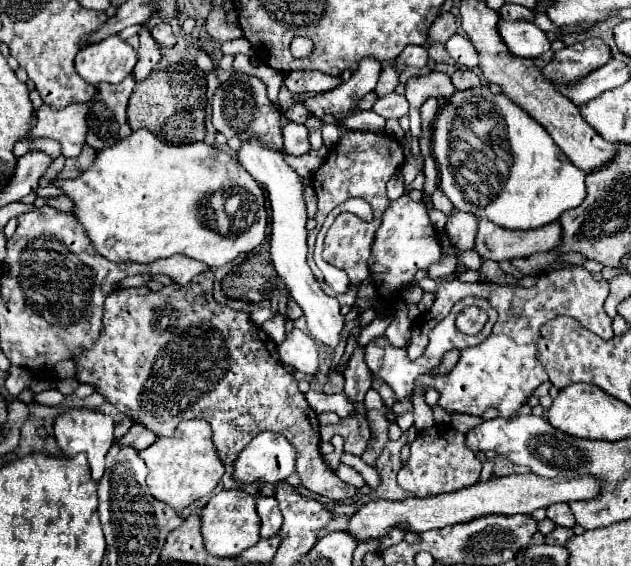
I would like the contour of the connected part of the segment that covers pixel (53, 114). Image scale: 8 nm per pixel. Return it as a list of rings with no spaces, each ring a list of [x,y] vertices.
[[[92,102],[70,104],[64,110],[54,110],[42,104],[36,112],[36,126],[30,130],[30,138],[54,138],[62,144],[62,154],[74,158],[86,144],[88,134],[88,110]]]

